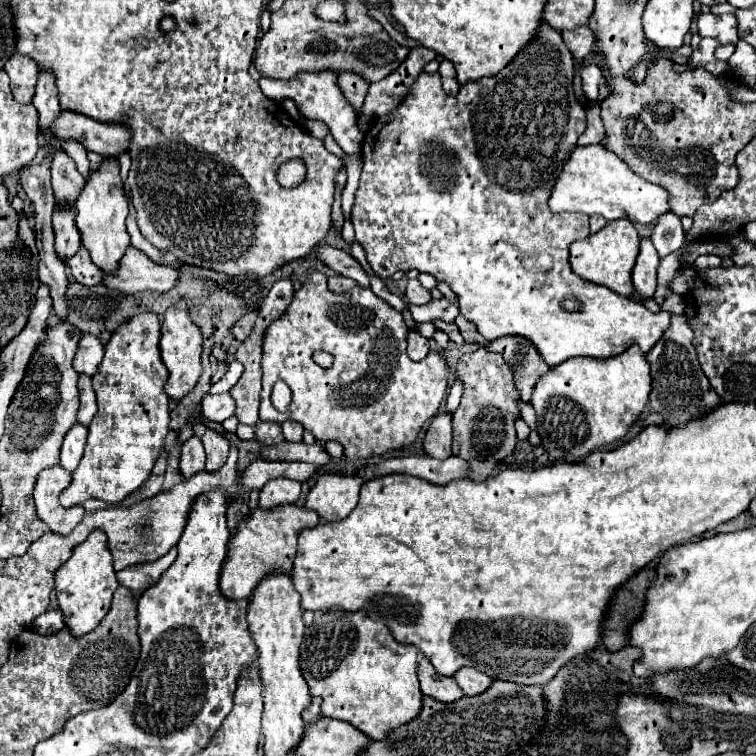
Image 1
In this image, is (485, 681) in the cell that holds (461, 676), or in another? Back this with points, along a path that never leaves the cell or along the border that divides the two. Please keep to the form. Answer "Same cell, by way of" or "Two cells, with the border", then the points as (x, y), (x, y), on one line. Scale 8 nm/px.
Same cell, by way of (464, 673)

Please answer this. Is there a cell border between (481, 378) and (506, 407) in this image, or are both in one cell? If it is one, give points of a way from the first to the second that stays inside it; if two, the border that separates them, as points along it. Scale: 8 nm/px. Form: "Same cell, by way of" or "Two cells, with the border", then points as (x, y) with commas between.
Same cell, by way of (487, 397)

